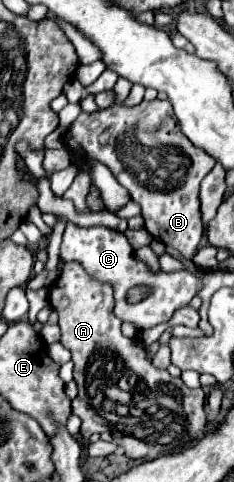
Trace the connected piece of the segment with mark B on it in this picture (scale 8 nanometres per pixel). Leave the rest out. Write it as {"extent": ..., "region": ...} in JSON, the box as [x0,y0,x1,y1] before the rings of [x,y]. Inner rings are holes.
{"extent":[66,99,216,259],"region":[[[168,99],[142,101],[136,107],[114,105],[94,113],[82,111],[68,127],[66,147],[88,175],[90,161],[102,163],[112,171],[116,181],[128,189],[132,201],[140,205],[144,227],[152,237],[172,245],[186,259],[196,255],[206,229],[200,217],[200,183],[216,161],[194,147],[178,129]],[[140,171],[144,171],[144,183],[138,181]]]}

